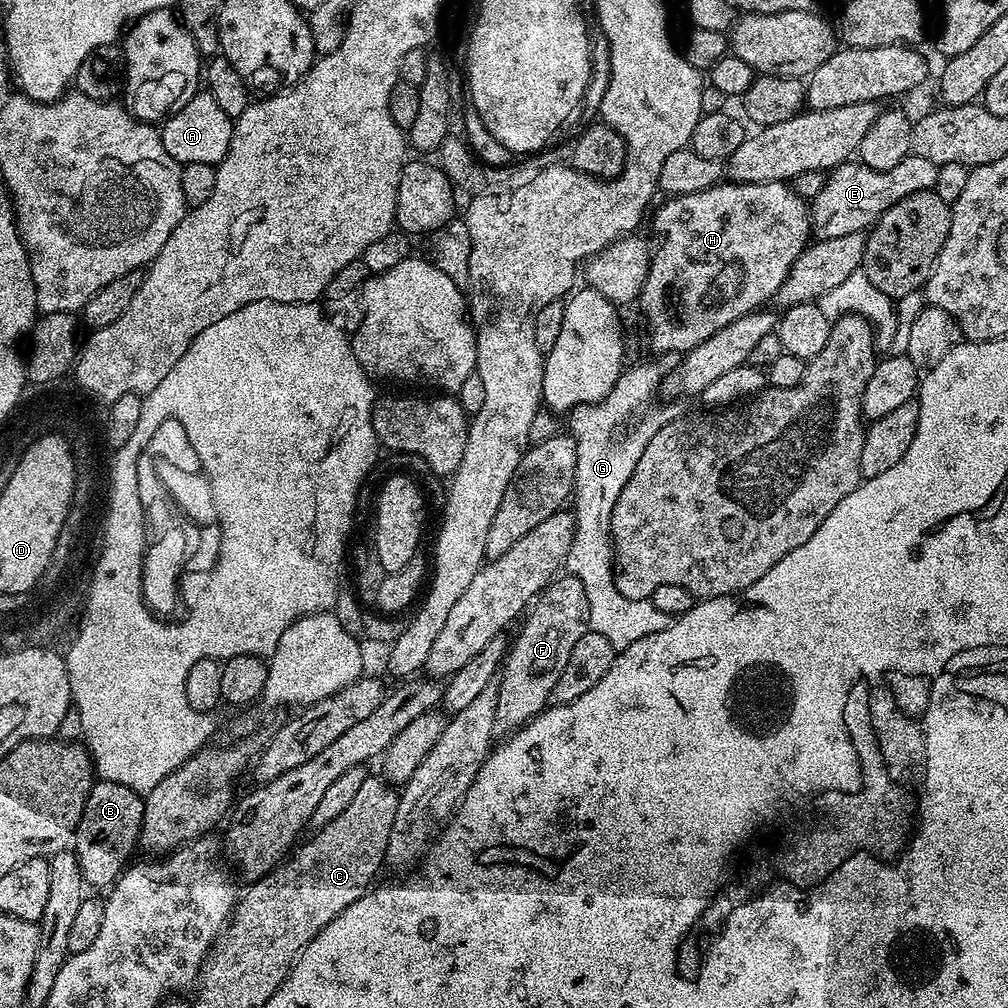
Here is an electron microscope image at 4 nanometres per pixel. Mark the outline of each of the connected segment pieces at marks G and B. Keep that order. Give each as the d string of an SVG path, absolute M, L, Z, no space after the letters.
M640 364L637 368L625 367L620 373L618 382L606 394L606 398L599 404L590 404L571 409L572 428L571 435L576 437L576 487L574 489L574 504L576 500L576 510L574 509L575 528L573 530L573 541L570 542L566 568L571 575L582 582L582 590L586 590L586 602L588 603L588 627L591 631L602 634L606 642L612 644L613 649L619 650L630 646L638 640L644 638L646 634L658 634L666 630L670 623L670 618L662 614L652 604L651 599L631 600L622 598L614 586L614 574L612 573L612 531L610 530L610 518L614 510L614 502L618 502L618 494L622 494L622 486L630 480L630 474L634 474L634 466L638 458L642 456L642 450L646 450L646 442L662 430L670 421L677 420L682 413L682 408L676 404L660 404L657 408L652 408L649 412L644 412L625 432L619 430L624 422L631 418L639 408L644 408L648 404L648 399L656 392L656 376L647 368Z
M102 779L93 783L74 837L74 851L85 885L92 887L93 884L96 888L107 889L120 879L121 872L133 859L132 851L137 851L140 843L140 831L144 825L144 802L145 797L130 790L130 786Z

